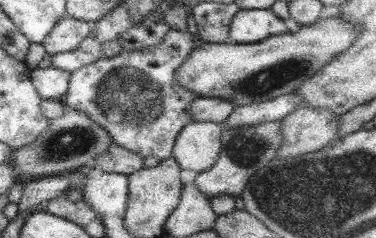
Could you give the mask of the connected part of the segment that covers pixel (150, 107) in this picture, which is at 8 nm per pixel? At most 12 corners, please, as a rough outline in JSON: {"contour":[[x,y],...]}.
{"contour":[[155,46],[70,72],[63,106],[114,144],[172,156],[199,96],[174,82],[193,47]]}

